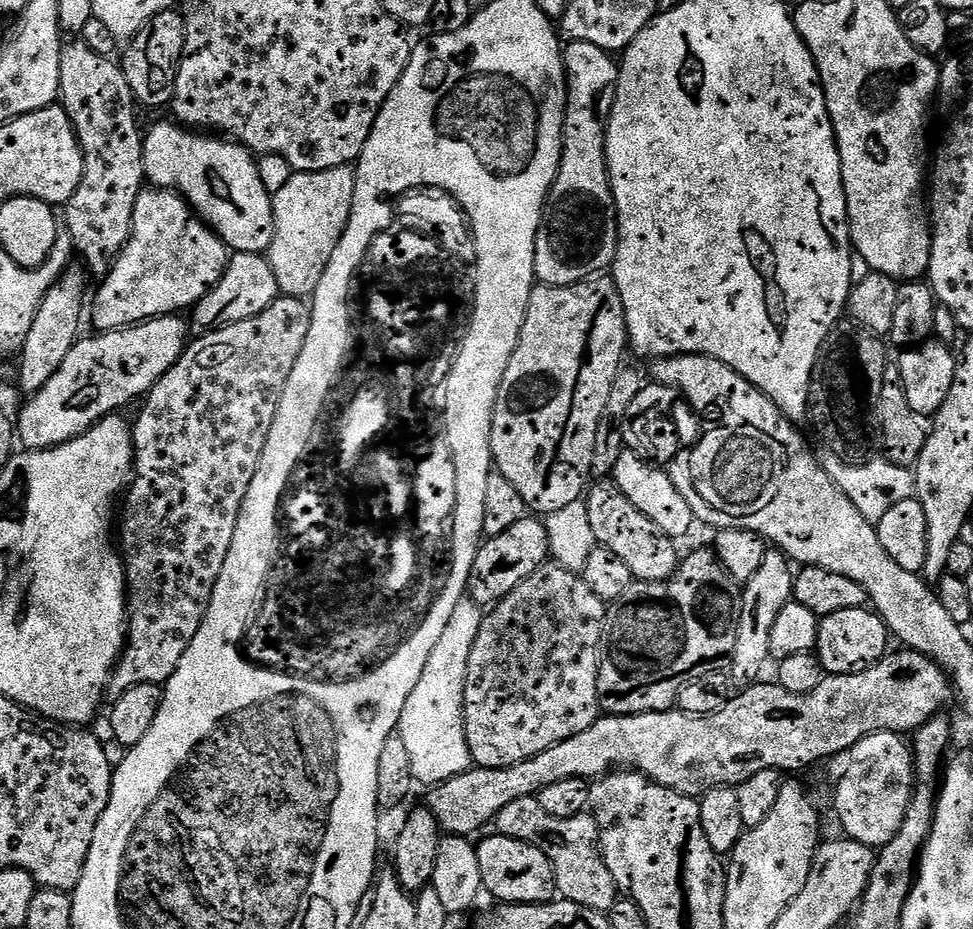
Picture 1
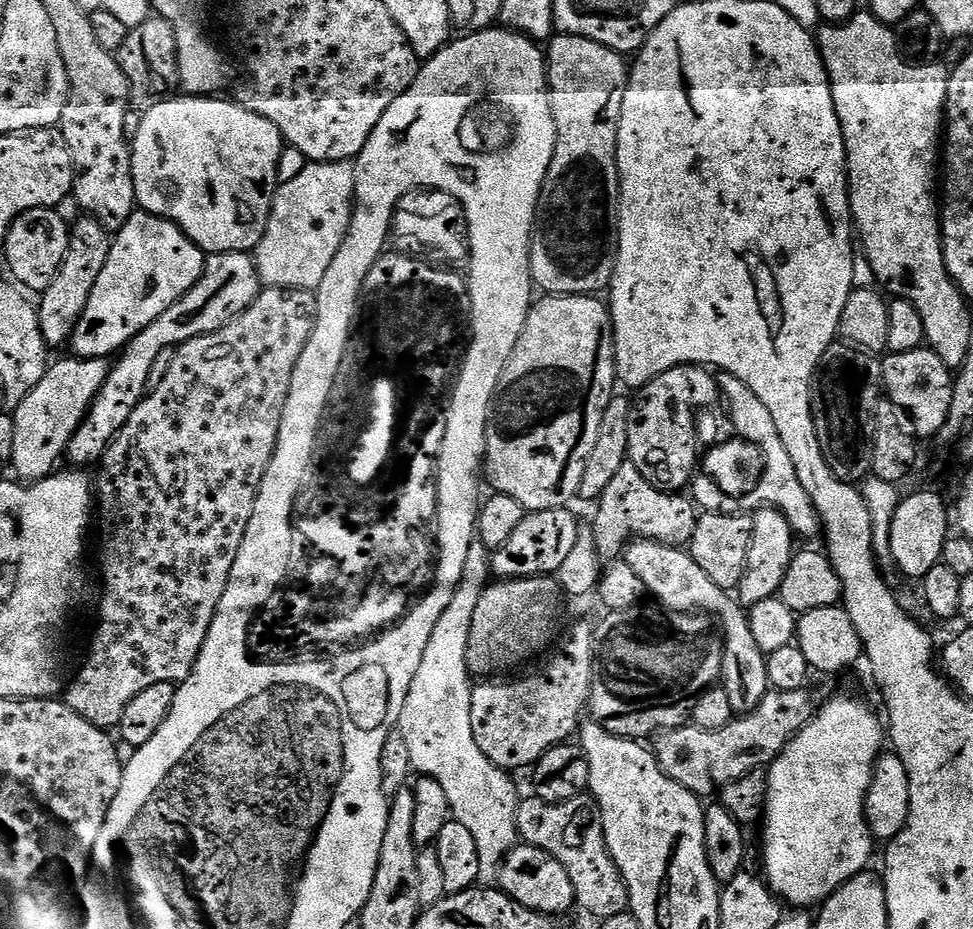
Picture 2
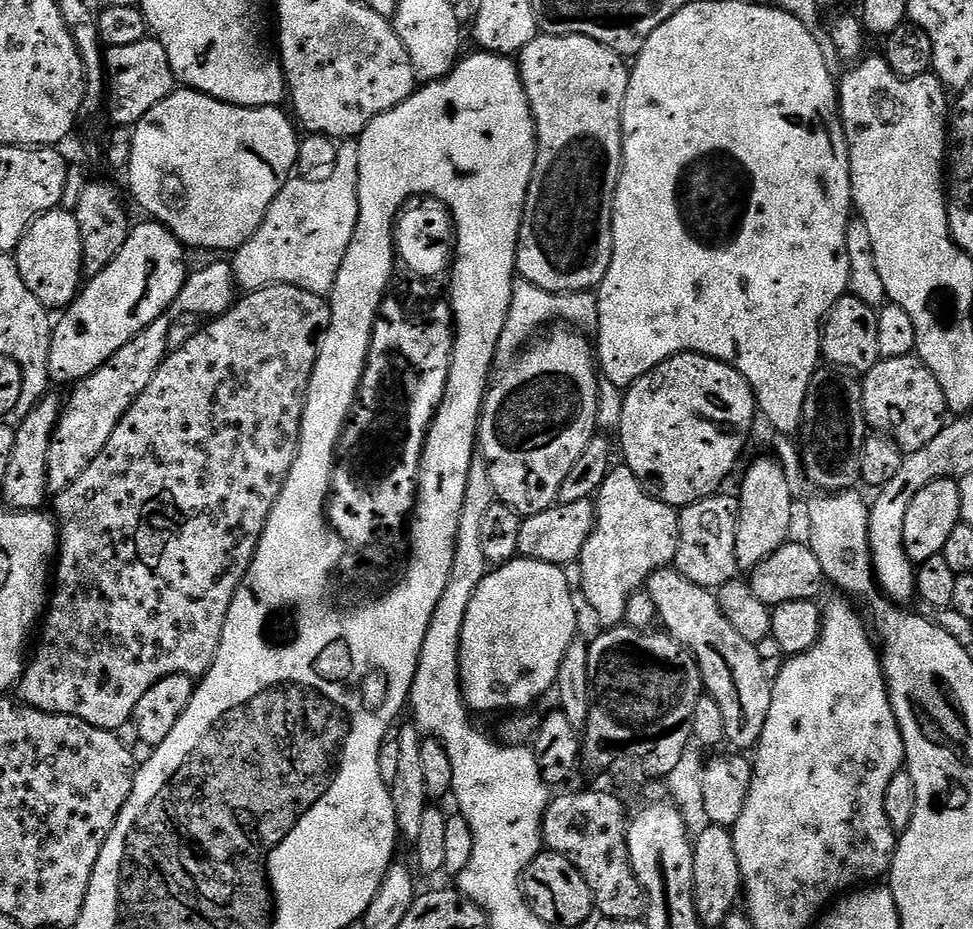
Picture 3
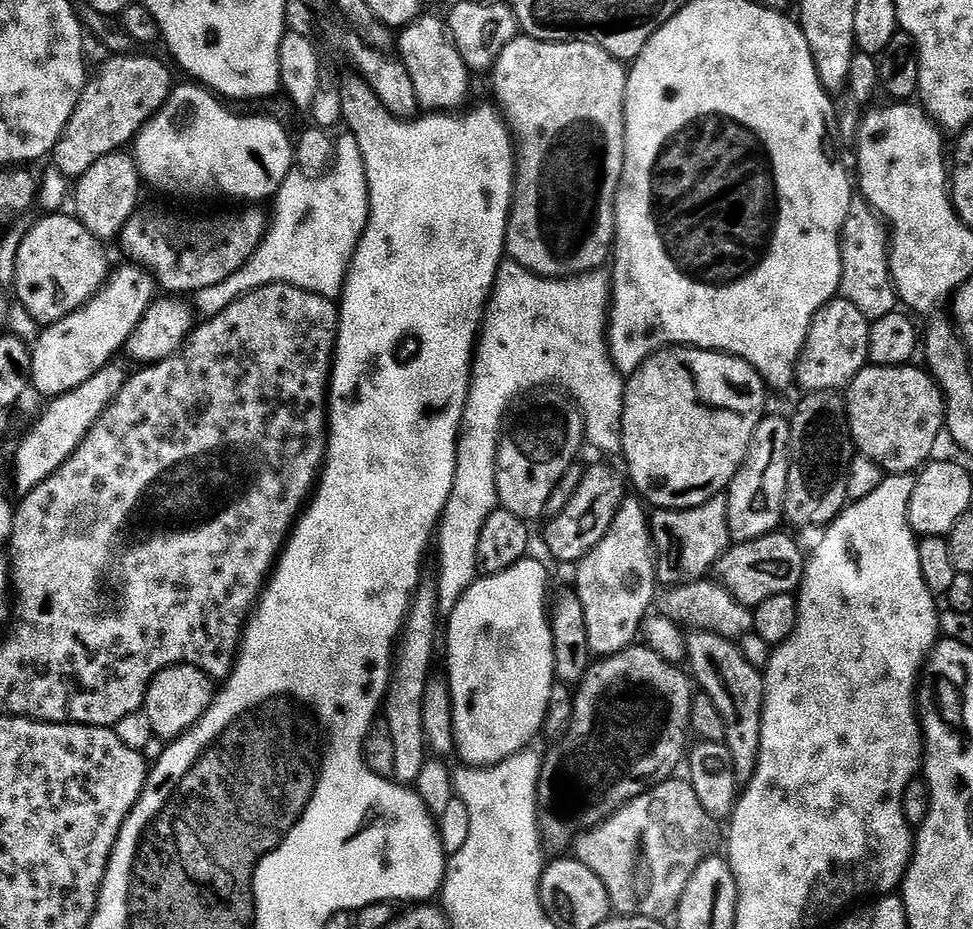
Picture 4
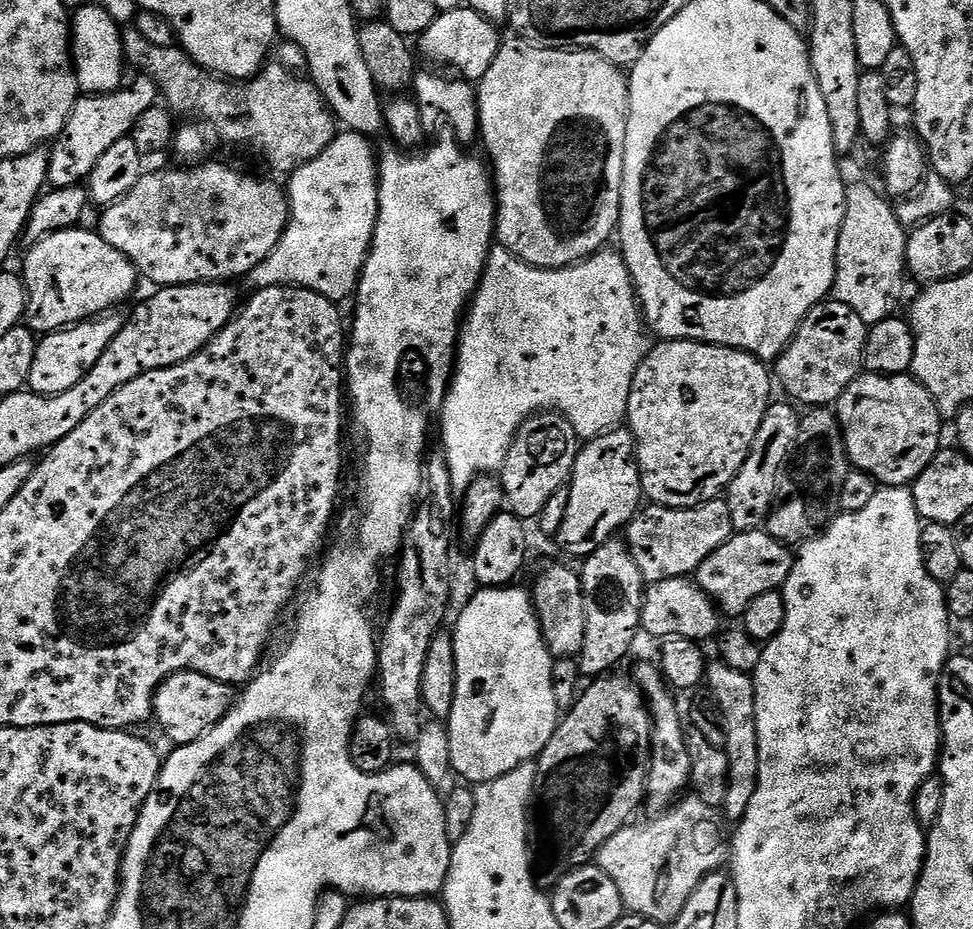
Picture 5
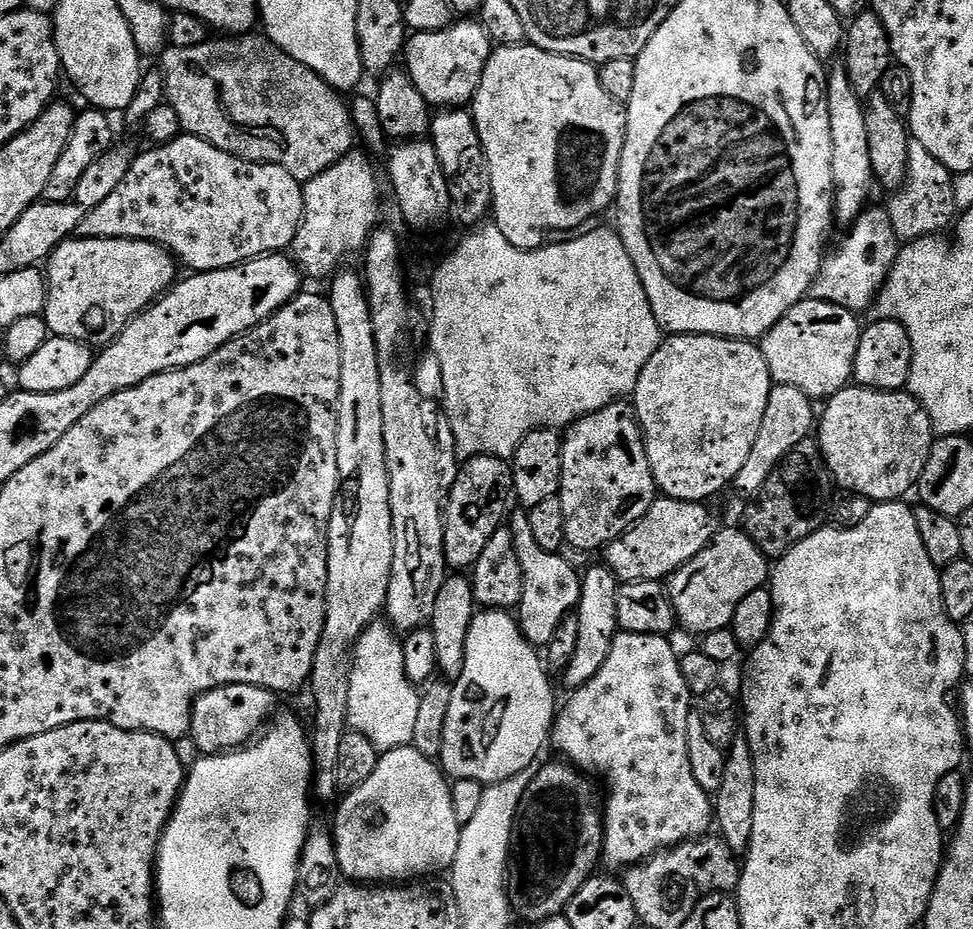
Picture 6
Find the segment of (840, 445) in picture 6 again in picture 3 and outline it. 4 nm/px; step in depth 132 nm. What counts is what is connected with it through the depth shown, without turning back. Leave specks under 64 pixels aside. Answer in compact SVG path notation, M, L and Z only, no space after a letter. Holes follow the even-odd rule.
M915 354L889 360L881 358L872 369L863 373L862 406L869 429L891 436L905 454L922 450L926 442L938 438L949 415L942 386L938 386L934 374L930 374Z

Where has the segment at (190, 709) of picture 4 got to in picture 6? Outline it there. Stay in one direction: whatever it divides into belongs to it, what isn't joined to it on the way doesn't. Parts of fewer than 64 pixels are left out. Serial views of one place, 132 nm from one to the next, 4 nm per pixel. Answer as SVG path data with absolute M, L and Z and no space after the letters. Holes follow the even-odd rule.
M231 684L202 694L192 708L190 738L196 744L197 753L218 756L222 752L235 752L245 747L277 711L276 700L277 693L249 684Z

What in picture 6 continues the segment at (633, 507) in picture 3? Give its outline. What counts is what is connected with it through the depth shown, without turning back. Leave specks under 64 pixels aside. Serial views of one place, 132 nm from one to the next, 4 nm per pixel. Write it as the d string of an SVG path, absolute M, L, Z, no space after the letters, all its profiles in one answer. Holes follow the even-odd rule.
M592 566L583 573L580 586L580 606L578 609L578 646L574 649L574 658L570 658L570 666L562 674L562 680L568 690L586 686L598 670L602 670L602 662L610 658L610 646L614 642L618 625L616 622L616 576L606 566Z

